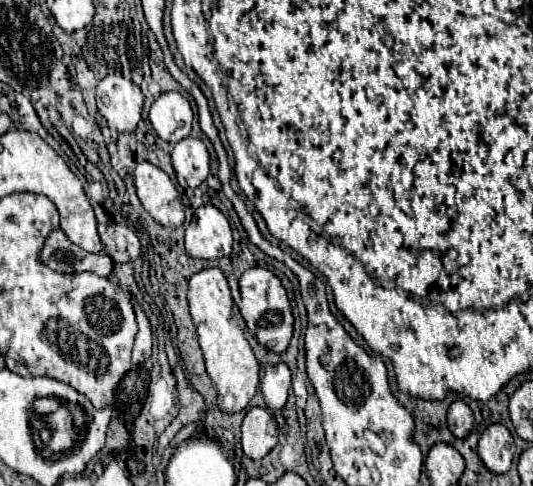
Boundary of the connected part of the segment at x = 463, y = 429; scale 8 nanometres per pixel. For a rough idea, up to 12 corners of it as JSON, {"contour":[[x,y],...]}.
{"contour":[[456,398],[448,408],[448,428],[456,438],[472,430],[474,414]]}

